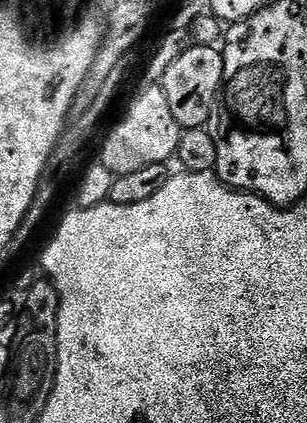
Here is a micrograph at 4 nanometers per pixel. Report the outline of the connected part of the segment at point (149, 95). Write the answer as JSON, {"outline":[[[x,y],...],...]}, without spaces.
{"outline":[[[152,85],[148,89],[141,89],[140,95],[128,106],[124,119],[113,128],[104,142],[104,151],[98,156],[99,161],[111,172],[112,175],[129,174],[138,172],[138,168],[150,168],[150,164],[162,164],[173,157],[178,148],[178,140],[181,136],[180,125],[170,113],[170,104],[166,104],[166,96],[159,85]]]}

